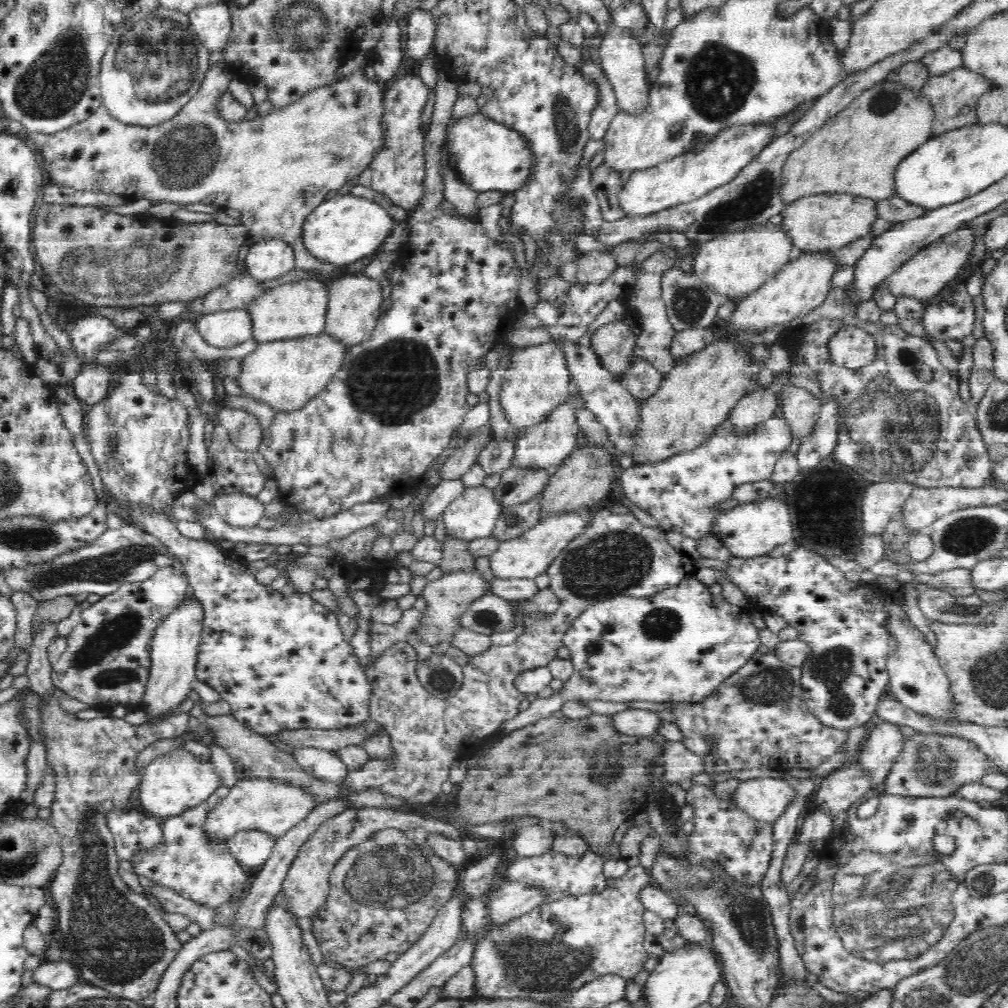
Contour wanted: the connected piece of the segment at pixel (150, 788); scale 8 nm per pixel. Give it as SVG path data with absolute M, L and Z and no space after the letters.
M178 750L156 758L145 768L138 786L140 804L148 816L167 821L168 818L182 817L187 810L200 805L220 784L219 776L210 762L200 762L184 750Z

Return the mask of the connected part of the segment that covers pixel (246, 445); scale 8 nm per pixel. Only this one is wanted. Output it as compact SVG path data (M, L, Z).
M220 408L217 413L219 425L226 430L229 441L242 452L254 453L263 441L263 429L258 419L242 409Z

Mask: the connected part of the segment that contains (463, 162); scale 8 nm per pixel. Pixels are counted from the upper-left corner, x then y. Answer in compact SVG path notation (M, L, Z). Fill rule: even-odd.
M479 112L476 117L465 119L464 121L459 121L458 123L452 120L451 124L448 126L447 136L448 139L450 139L450 151L452 151L454 159L456 159L456 167L458 167L458 171L460 171L462 181L470 189L472 189L472 191L475 191L476 193L497 193L502 195L504 198L506 196L510 196L510 194L516 195L517 193L524 191L524 188L527 188L533 182L536 175L536 166L538 166L538 163L536 163L536 149L534 144L530 142L530 139L523 134L520 134L520 132L508 129L507 127L504 127L496 122L488 121L481 117Z

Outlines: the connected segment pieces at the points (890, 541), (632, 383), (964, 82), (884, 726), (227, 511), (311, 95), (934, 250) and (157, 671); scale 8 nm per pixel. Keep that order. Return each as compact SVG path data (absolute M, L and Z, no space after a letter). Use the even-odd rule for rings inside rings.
M903 507L892 513L888 526L885 527L885 532L882 534L885 560L892 564L901 564L900 556L907 554L909 545L921 532L912 530L912 527L909 526Z
M634 354L622 382L631 394L644 399L656 392L663 377L664 374L648 359Z
M964 66L944 74L944 76L930 78L917 96L921 101L928 102L928 105L932 107L933 124L930 137L938 138L944 133L976 127L977 115L975 109L978 101L981 97L988 95L994 88L991 81L970 72Z
M878 723L870 736L866 736L866 742L855 761L874 775L874 781L880 788L890 770L899 761L900 754L907 745L906 740L898 723Z
M226 494L214 497L216 512L227 524L234 527L256 527L264 518L264 505L256 496Z
M220 60L218 63L211 66L209 72L206 74L204 81L201 83L199 92L192 97L188 103L185 104L183 110L171 120L160 122L156 126L152 127L140 127L135 125L124 125L110 118L108 111L101 106L97 109L91 117L84 122L70 126L65 130L60 130L54 134L42 134L36 133L33 135L33 144L40 147L42 155L46 157L48 161L48 171L52 173L52 177L55 178L57 184L62 187L73 188L80 192L93 192L96 194L114 194L114 196L120 196L126 200L149 200L151 202L174 202L174 204L188 206L188 204L202 204L202 206L210 206L210 208L216 208L216 210L236 210L241 212L242 224L250 229L250 239L255 242L264 240L276 240L286 243L295 254L295 267L300 270L316 270L320 272L319 278L323 282L328 282L332 276L331 272L334 270L334 266L321 265L316 262L306 250L304 250L302 241L300 240L300 231L306 217L317 207L326 201L326 195L332 190L341 189L344 185L349 184L354 176L359 175L372 160L375 152L380 148L383 141L383 132L380 127L380 120L382 118L381 97L385 89L385 85L379 81L368 80L364 76L362 69L353 72L350 76L343 79L336 79L332 83L325 84L325 86L318 86L308 90L307 93L300 98L293 99L292 102L275 108L268 114L258 115L256 118L240 118L240 120L229 120L226 116L222 115L222 100L229 94L229 87L232 80L236 75L230 71L229 64L226 64L224 60Z
M968 227L957 229L956 232L940 238L906 261L904 266L900 266L896 270L896 274L892 274L890 278L886 279L883 285L887 293L897 302L904 300L904 298L911 298L913 301L926 304L924 300L932 300L932 298L940 296L942 290L946 288L946 284L950 284L952 280L956 280L961 275L960 268L964 268L968 264L973 244L974 235Z
M198 602L184 603L176 613L170 615L156 630L151 642L151 672L145 688L144 698L140 701L144 712L144 725L156 728L178 714L182 702L189 698L190 690L197 679L197 654L201 634L201 609Z

